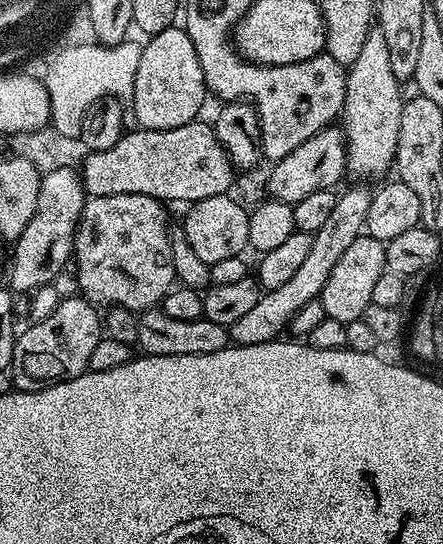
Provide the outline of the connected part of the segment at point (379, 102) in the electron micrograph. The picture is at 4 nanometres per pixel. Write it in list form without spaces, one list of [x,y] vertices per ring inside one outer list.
[[[372,30],[369,34],[369,38],[365,42],[365,47],[361,49],[361,55],[358,56],[357,62],[353,62],[346,69],[347,74],[347,89],[345,90],[345,102],[343,103],[343,110],[341,113],[341,127],[343,129],[343,135],[347,137],[347,172],[350,175],[355,175],[359,182],[371,182],[367,180],[378,181],[380,178],[378,176],[383,176],[388,171],[392,171],[393,165],[395,163],[395,151],[397,150],[397,130],[401,130],[401,110],[403,109],[403,101],[405,99],[404,93],[399,93],[399,88],[401,88],[401,82],[393,74],[393,70],[389,67],[389,49],[385,46],[385,34],[381,34],[378,30]]]

